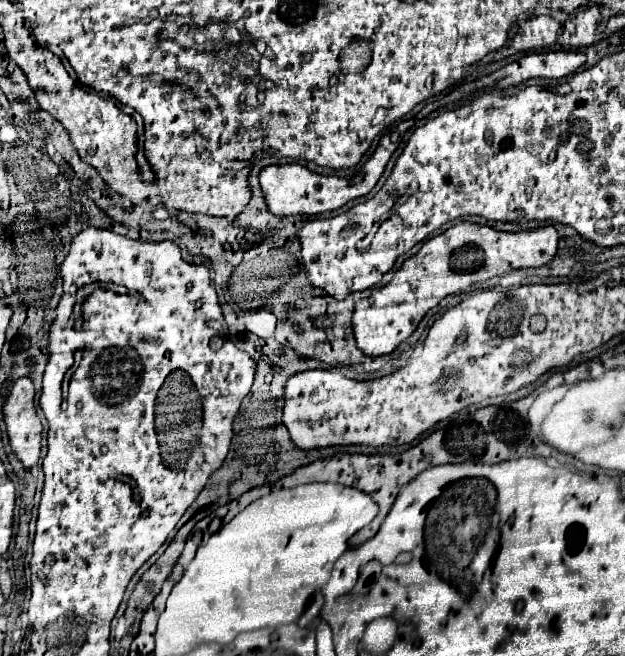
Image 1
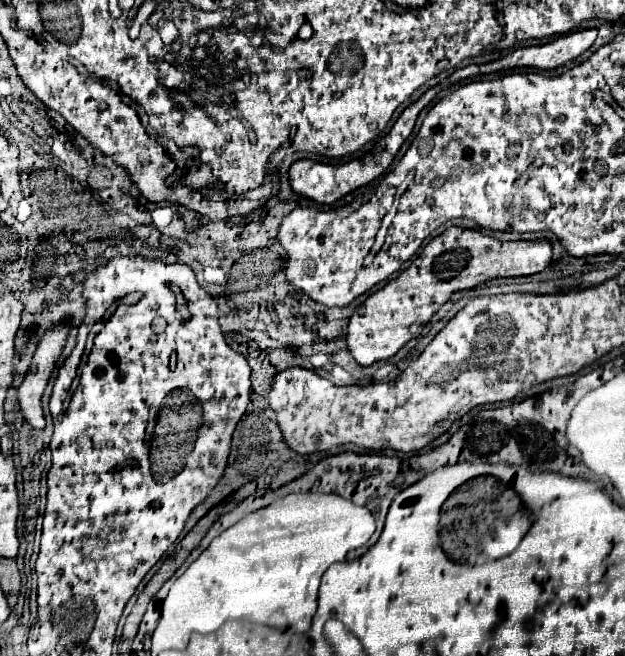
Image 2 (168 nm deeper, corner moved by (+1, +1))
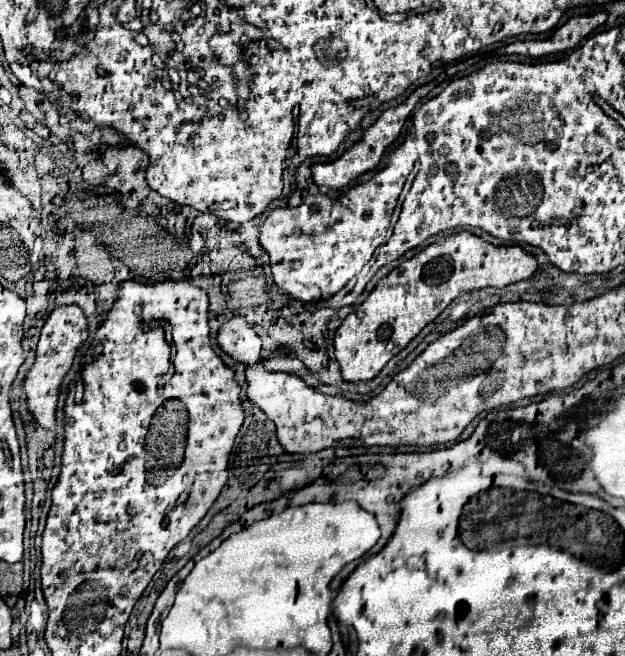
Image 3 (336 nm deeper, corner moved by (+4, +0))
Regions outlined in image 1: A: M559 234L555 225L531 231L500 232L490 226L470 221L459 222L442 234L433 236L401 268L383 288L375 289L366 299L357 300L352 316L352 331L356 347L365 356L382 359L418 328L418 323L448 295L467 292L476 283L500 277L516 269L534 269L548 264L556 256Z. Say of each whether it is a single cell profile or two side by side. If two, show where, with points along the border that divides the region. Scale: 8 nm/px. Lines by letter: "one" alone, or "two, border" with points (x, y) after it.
A: one

